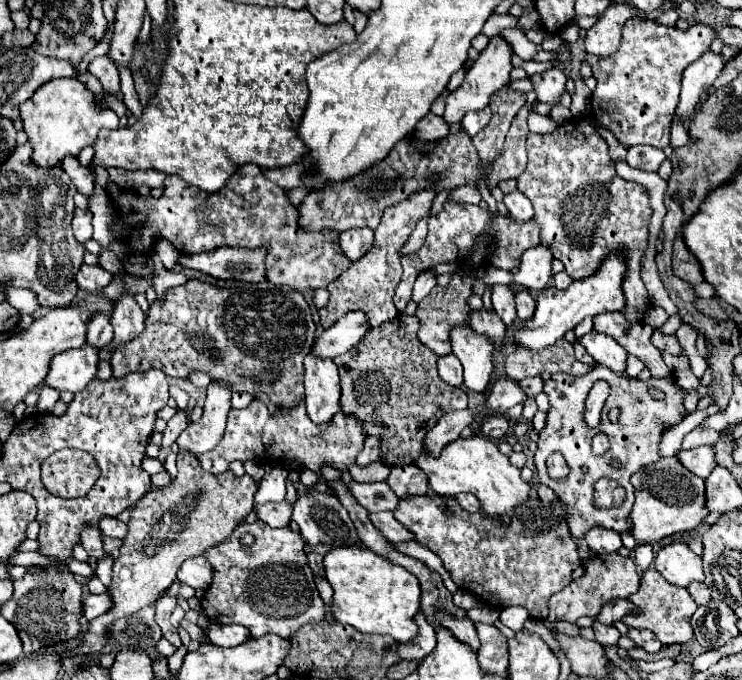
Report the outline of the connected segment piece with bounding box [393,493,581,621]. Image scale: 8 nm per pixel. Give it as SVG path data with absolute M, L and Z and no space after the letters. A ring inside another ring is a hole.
M435 493L401 499L393 515L399 523L403 523L409 531L415 533L421 545L429 547L435 555L441 557L445 569L451 573L457 587L475 593L481 601L497 609L521 605L529 609L531 617L537 621L547 621L549 597L561 591L567 583L571 583L571 573L581 565L577 545L569 533L567 513L563 513L561 499L545 503L539 497L529 497L523 505L515 507L515 513L511 515L509 523L503 523L503 519L497 517L487 517L485 513L467 513L465 509L461 509L459 503L455 503L455 497L443 497Z

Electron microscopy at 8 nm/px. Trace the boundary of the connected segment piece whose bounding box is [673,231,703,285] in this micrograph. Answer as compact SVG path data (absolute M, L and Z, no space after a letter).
M681 231L675 237L673 243L673 273L685 281L689 281L691 285L697 285L703 281L703 271L699 267L697 257L687 249Z

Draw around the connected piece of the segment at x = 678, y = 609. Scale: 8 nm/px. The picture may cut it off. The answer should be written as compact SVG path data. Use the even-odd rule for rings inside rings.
M653 567L643 571L641 577L641 587L637 593L633 593L629 597L629 601L637 607L637 613L627 613L627 617L623 617L623 623L627 627L635 627L635 629L649 629L655 633L655 637L663 643L663 645L683 645L689 643L693 639L693 627L691 627L691 617L697 609L695 601L691 601L691 595L687 593L685 587L677 587L671 585L669 581L663 579L661 573L657 573Z

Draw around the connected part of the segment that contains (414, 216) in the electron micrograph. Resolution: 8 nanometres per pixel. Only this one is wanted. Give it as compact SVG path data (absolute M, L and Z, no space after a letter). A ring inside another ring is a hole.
M421 191L421 193L413 193L407 201L401 201L399 205L395 205L395 211L385 211L383 219L379 223L379 227L375 229L375 243L373 247L359 259L353 261L349 265L347 271L343 271L327 289L331 293L329 305L319 309L319 317L321 317L321 325L323 329L329 329L339 317L347 315L349 311L365 311L369 313L369 325L371 327L379 327L385 321L391 321L397 317L397 309L393 305L393 293L395 287L401 279L401 255L399 249L405 245L405 241L409 239L409 235L415 229L415 223L425 217L433 205L435 193L433 191Z

